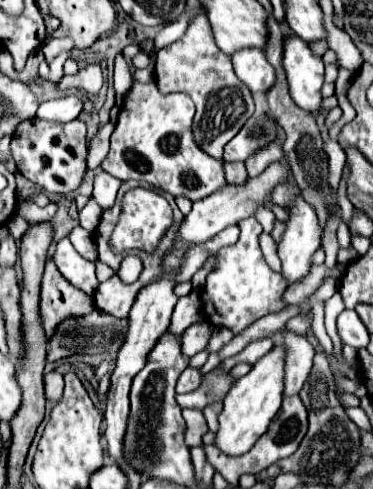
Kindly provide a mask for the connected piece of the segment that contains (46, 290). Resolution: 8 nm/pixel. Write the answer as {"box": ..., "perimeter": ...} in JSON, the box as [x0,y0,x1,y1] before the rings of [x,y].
{"box":[41,258,95,338],"perimeter":[[[49,258],[41,282],[41,320],[47,338],[65,318],[87,316],[93,308],[95,304],[91,296],[71,286],[58,271],[55,262],[51,262]]]}

